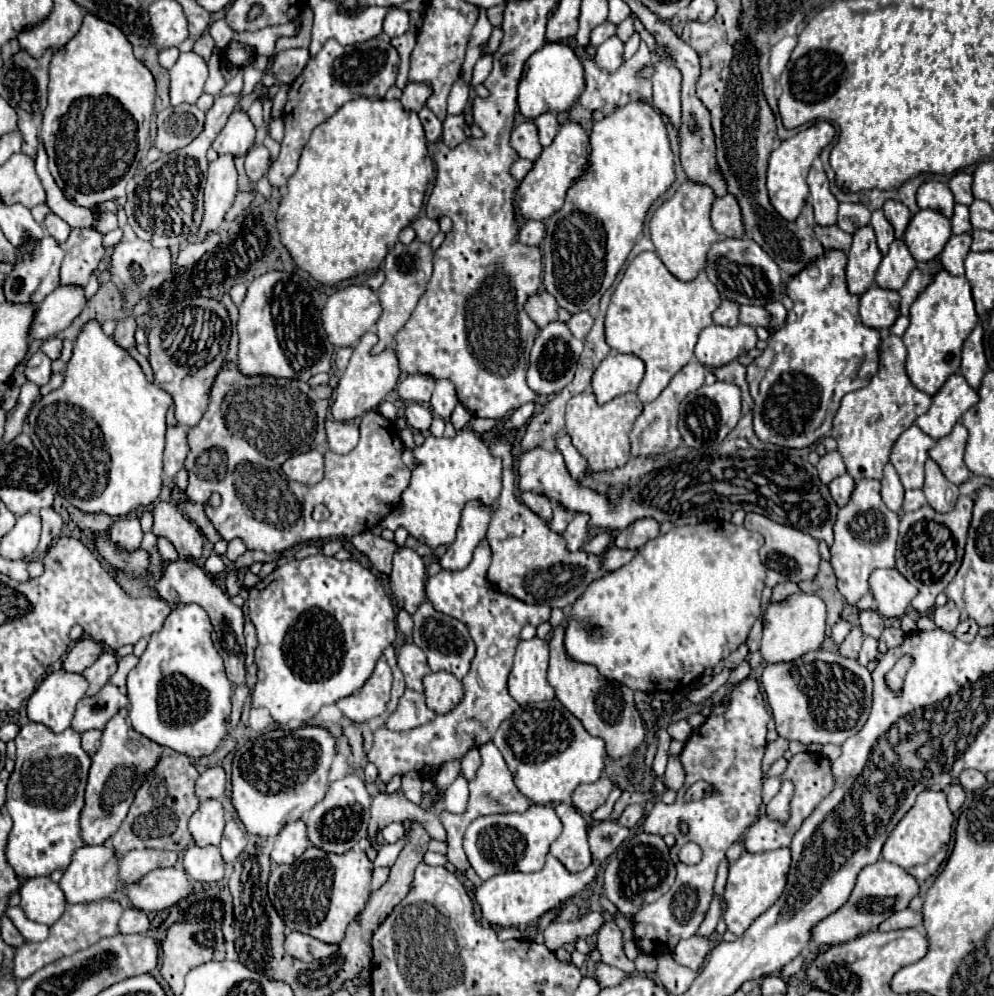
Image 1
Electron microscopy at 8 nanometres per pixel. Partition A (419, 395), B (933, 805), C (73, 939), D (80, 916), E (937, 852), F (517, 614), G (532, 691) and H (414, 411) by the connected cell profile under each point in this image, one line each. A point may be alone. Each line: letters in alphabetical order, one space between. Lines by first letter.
A
B E
C D
F
G
H

